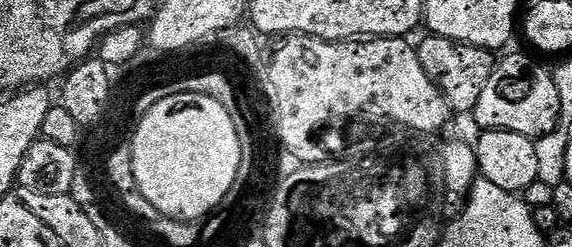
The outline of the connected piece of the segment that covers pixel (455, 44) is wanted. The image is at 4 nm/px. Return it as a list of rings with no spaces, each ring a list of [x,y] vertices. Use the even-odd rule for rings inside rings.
[[[426,35],[422,42],[417,42],[420,67],[428,71],[428,79],[436,83],[436,87],[444,95],[455,114],[473,114],[476,103],[480,103],[488,79],[492,79],[492,71],[496,64],[495,50],[484,47],[472,47],[452,39],[444,39],[433,35]]]

